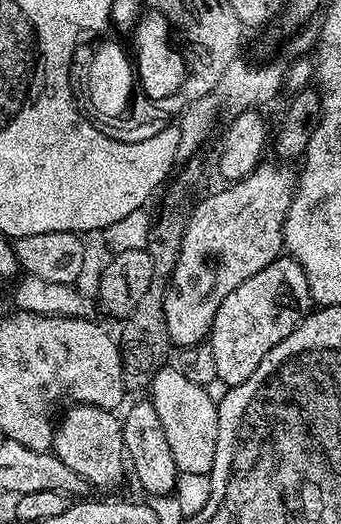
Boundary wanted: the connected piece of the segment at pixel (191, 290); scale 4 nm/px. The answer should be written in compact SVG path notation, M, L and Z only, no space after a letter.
M262 162L246 180L230 183L226 187L229 188L226 192L213 192L210 196L203 197L201 204L192 205L187 216L181 253L175 262L165 298L167 334L178 349L202 343L208 337L223 298L227 298L227 294L231 294L235 286L243 286L247 278L259 274L259 270L271 266L271 262L275 262L282 255L285 243L283 226L287 218L287 210L291 206L293 196L297 193L298 173L294 169L292 172L285 165L288 163L277 163L281 164Z

